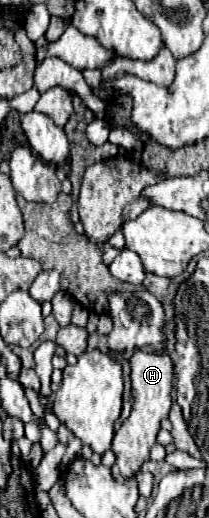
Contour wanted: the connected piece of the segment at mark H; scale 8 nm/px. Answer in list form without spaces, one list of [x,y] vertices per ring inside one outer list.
[[[135,350],[131,364],[131,396],[133,396],[133,410],[131,416],[121,424],[121,428],[113,436],[111,450],[117,456],[117,466],[123,478],[133,478],[141,464],[149,458],[149,450],[155,444],[159,422],[167,418],[171,410],[171,388],[173,388],[173,362],[167,354],[155,354],[145,350]]]

